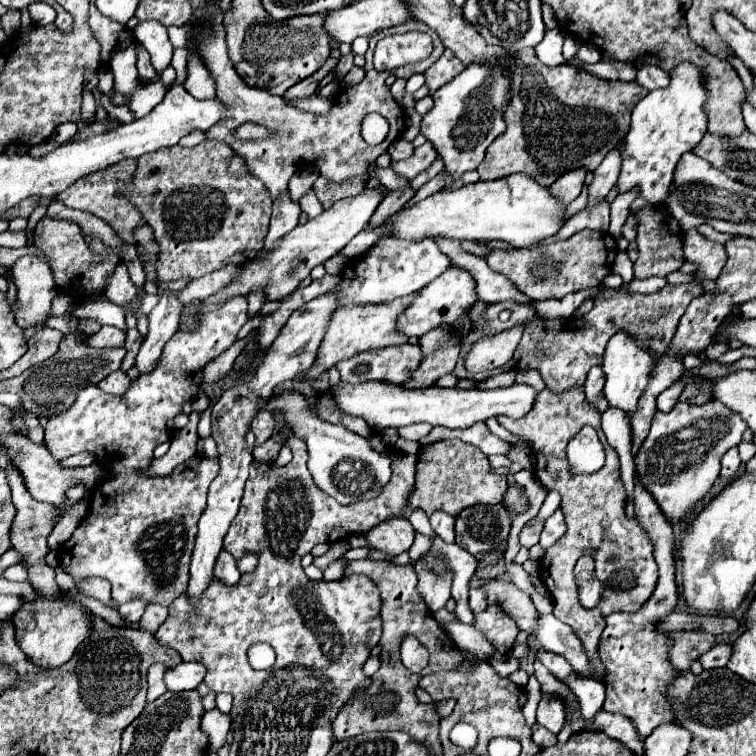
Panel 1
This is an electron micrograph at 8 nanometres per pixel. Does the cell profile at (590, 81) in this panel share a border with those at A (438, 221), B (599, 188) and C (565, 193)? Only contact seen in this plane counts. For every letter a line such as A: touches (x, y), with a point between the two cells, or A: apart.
A: touches (517, 173)
B: touches (605, 156)
C: touches (568, 172)

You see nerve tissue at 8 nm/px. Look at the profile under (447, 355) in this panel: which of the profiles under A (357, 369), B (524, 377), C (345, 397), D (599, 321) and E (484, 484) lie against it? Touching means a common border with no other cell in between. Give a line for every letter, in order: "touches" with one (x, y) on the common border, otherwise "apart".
A: touches (417, 365)
B: apart
C: touches (415, 388)
D: touches (458, 356)
E: apart

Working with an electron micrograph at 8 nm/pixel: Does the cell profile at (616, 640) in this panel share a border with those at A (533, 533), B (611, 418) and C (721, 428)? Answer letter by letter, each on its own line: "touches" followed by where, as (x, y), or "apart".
A: apart
B: touches (634, 487)
C: touches (653, 498)

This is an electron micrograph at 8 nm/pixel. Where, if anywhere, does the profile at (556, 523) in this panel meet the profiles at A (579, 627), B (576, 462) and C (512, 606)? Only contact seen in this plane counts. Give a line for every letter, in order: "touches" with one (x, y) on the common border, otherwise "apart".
A: touches (564, 532)
B: apart
C: apart

